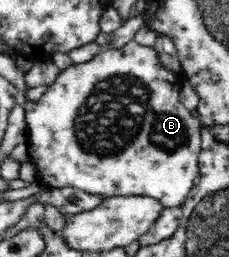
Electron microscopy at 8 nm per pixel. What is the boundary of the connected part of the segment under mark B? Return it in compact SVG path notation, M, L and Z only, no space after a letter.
M133 39L129 43L123 44L123 47L103 49L87 63L70 65L57 76L57 79L38 101L27 101L25 95L19 93L16 104L21 105L25 110L28 157L30 158L30 163L35 164L38 180L46 188L75 187L86 193L106 198L141 195L157 199L165 208L183 206L199 177L198 155L199 151L202 150L202 139L200 136L200 119L197 116L193 116L179 100L181 86L182 81L176 72L169 71L162 66L154 47L140 45Z

